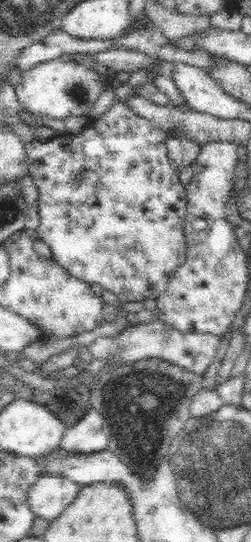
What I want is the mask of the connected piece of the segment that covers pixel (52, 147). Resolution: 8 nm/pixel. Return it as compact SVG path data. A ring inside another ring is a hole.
M118 98L114 104L101 114L99 117L90 118L82 132L79 134L57 134L54 137L41 141L40 138L26 141L24 144L25 157L28 161L28 176L32 178L32 182L38 188L38 214L40 216L40 224L36 228L37 236L48 244L51 250L52 259L64 268L71 276L86 282L88 285L99 284L104 290L114 293L121 304L132 302L132 300L157 299L164 294L166 284L168 284L168 276L176 270L176 265L184 262L183 256L183 222L187 213L187 201L185 200L186 191L178 178L178 172L170 166L167 155L167 135L165 131L160 130L151 120L141 114L136 113L130 105L128 98Z

